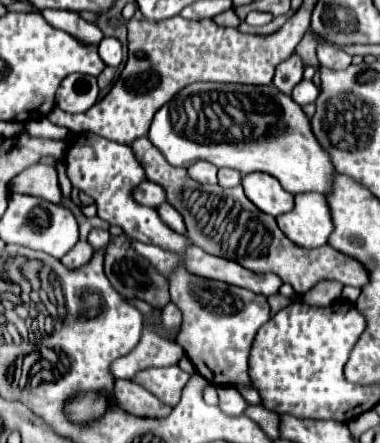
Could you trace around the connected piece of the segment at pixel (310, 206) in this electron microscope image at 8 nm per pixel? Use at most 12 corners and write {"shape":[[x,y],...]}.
{"shape":[[318,192],[296,194],[292,212],[276,218],[302,248],[328,242],[332,218]]}

